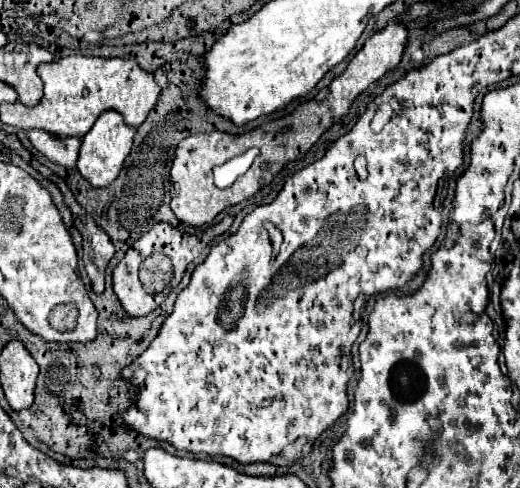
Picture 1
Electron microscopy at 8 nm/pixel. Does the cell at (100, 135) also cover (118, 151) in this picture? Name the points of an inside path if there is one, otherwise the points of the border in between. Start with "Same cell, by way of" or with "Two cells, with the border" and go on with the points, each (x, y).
Same cell, by way of (105, 149)

